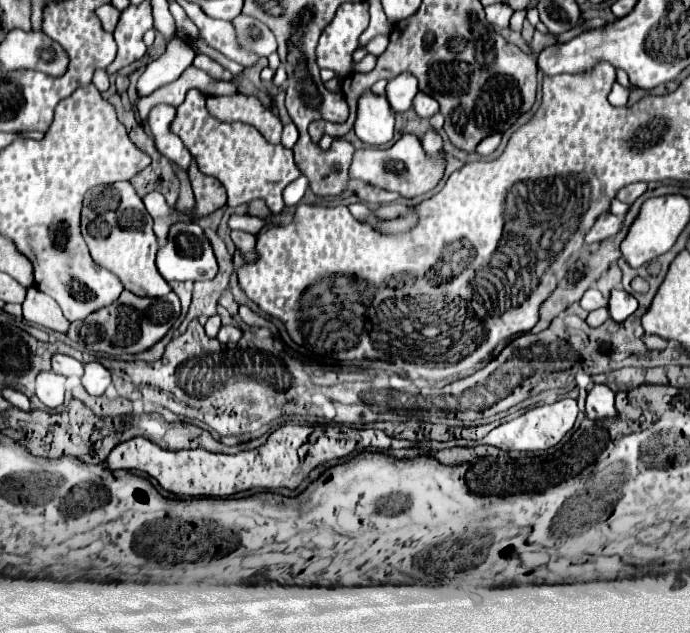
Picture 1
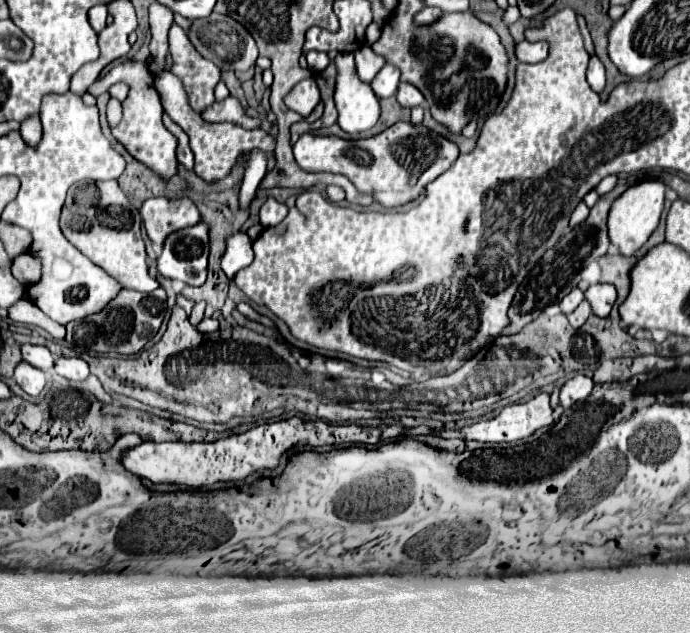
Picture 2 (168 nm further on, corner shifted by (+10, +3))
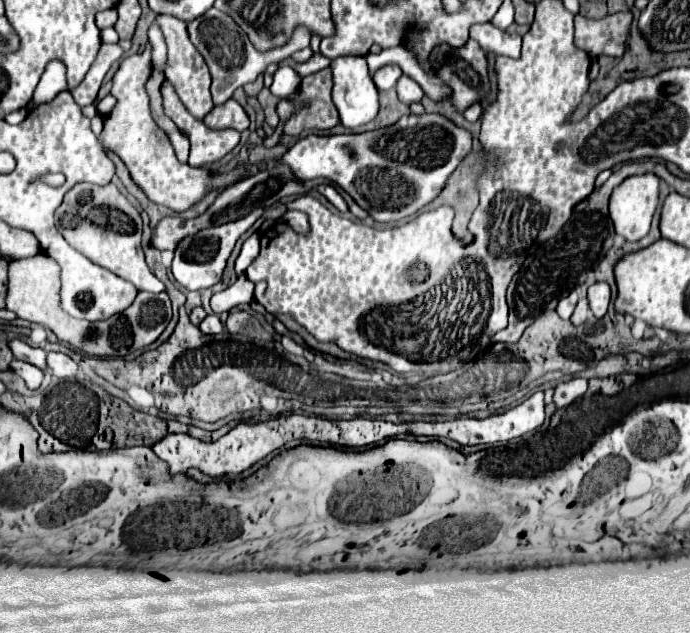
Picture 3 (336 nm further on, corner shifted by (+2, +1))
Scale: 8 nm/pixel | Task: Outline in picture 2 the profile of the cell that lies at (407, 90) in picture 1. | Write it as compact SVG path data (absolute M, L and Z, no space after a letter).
M383 66L381 72L377 74L377 78L371 84L373 92L377 94L377 98L391 98L397 94L399 88L399 70L395 66Z

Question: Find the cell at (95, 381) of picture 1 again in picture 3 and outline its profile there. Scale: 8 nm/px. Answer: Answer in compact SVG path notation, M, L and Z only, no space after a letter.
M49 352L47 366L57 378L71 378L77 374L77 364L67 354L61 354L61 352Z

